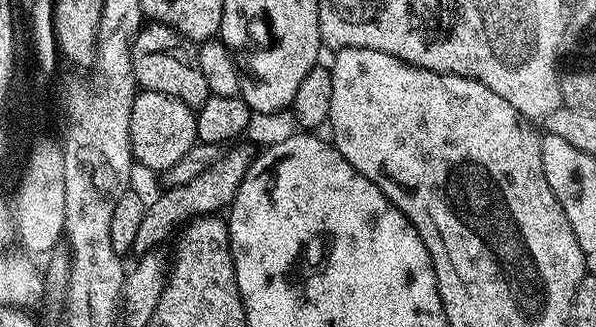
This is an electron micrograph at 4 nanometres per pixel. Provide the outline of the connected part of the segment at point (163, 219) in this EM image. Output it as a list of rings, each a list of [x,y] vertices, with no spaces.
[[[244,147],[234,149],[230,153],[223,152],[219,160],[215,161],[206,171],[202,171],[202,175],[190,179],[190,183],[165,188],[165,193],[158,194],[153,201],[147,204],[141,226],[137,230],[137,237],[134,238],[132,253],[138,257],[147,256],[157,250],[154,248],[164,242],[178,225],[183,226],[197,217],[211,216],[227,210],[231,206],[237,187],[246,175],[253,156],[253,150],[250,151]]]

